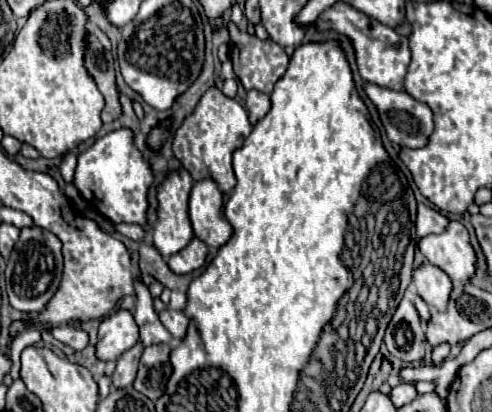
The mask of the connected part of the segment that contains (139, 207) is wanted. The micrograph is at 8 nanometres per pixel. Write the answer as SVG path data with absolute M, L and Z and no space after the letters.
M125 128L115 130L99 138L91 148L79 154L75 168L75 186L81 196L111 222L145 224L147 212L147 188L153 176L145 156L135 148L133 134Z

